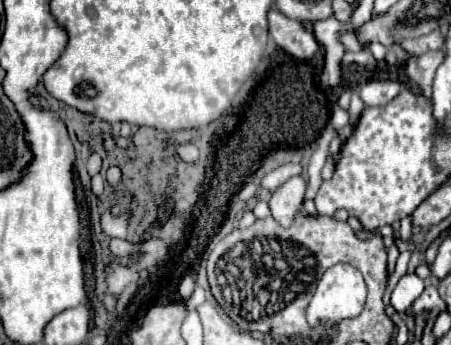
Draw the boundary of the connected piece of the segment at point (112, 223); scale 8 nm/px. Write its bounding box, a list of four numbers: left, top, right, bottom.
[101,215,127,239]

